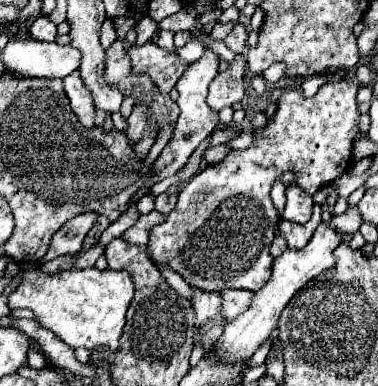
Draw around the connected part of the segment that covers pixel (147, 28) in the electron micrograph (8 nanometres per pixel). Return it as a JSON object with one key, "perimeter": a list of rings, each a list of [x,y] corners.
{"perimeter":[[[145,16],[137,22],[135,31],[137,34],[136,45],[141,46],[150,41],[152,35],[158,28],[157,23],[153,21],[149,16]]]}

